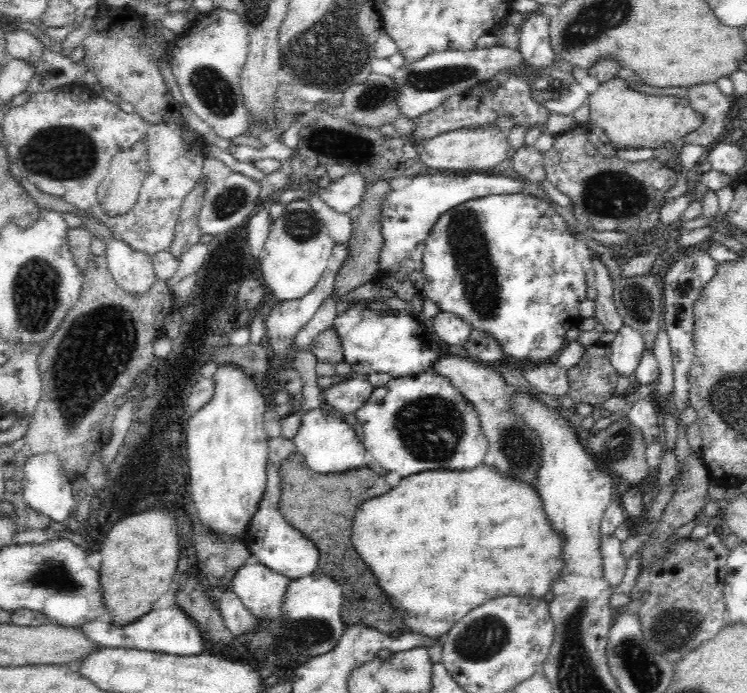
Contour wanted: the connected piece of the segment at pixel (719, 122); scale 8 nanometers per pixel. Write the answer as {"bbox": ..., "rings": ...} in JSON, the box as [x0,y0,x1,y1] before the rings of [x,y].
{"bbox":[676,83,730,154],"rings":[[[700,83],[690,88],[688,100],[692,109],[701,116],[703,124],[695,132],[676,141],[678,154],[682,144],[698,144],[705,150],[717,144],[726,126],[730,100],[724,97],[715,83]]]}

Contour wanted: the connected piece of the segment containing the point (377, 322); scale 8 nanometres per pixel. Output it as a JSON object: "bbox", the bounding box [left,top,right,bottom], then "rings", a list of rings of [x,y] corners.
{"bbox":[333,300,445,378],"rings":[[[360,300],[349,303],[346,311],[338,313],[334,319],[333,331],[339,338],[342,347],[343,361],[350,364],[354,374],[367,376],[373,372],[385,372],[391,374],[393,378],[401,376],[420,374],[428,371],[431,364],[434,363],[434,357],[441,358],[445,353],[442,341],[436,340],[432,333],[424,332],[427,328],[412,318],[407,318],[402,310],[396,312],[387,312],[385,308],[379,305],[377,301]]]}

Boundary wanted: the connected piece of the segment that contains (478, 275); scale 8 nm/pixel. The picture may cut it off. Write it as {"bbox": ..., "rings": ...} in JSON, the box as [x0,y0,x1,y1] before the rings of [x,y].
{"bbox":[423,193,586,364],"rings":[[[514,193],[514,194],[505,194],[505,195],[482,195],[481,199],[468,200],[466,203],[458,204],[457,207],[450,208],[444,215],[438,218],[437,222],[433,224],[433,227],[428,231],[428,236],[425,240],[424,250],[423,250],[423,273],[425,278],[423,295],[431,298],[435,304],[438,306],[440,311],[449,312],[451,314],[456,314],[460,319],[466,320],[466,322],[470,323],[470,326],[476,330],[486,331],[492,335],[494,338],[498,339],[498,343],[502,345],[502,349],[508,352],[508,356],[512,356],[512,358],[516,358],[516,360],[530,360],[532,364],[538,364],[538,362],[544,362],[546,358],[550,358],[550,356],[554,356],[556,354],[556,350],[564,344],[564,332],[568,330],[568,328],[577,328],[582,320],[582,317],[578,314],[578,305],[582,300],[586,298],[586,281],[584,280],[585,272],[582,269],[582,263],[578,261],[576,257],[576,253],[574,252],[573,238],[572,233],[569,230],[566,221],[563,219],[563,214],[560,209],[558,209],[554,204],[546,203],[542,200],[537,199],[531,195],[524,195],[524,193]]]}

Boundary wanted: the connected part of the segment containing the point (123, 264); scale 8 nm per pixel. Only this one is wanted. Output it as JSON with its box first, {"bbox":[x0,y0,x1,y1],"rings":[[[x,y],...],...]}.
{"bbox":[106,238,157,293],"rings":[[[120,238],[106,240],[106,261],[117,286],[128,293],[143,293],[157,280],[153,256],[134,250]]]}

